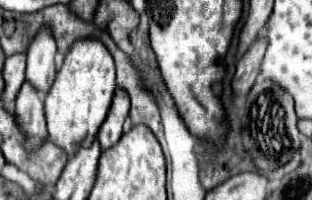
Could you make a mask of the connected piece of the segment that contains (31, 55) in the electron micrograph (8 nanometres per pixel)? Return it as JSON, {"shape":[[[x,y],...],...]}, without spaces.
{"shape":[[[40,33],[40,37],[32,39],[32,45],[26,53],[26,81],[40,93],[48,93],[54,83],[54,57],[56,57],[56,43],[48,33]]]}

